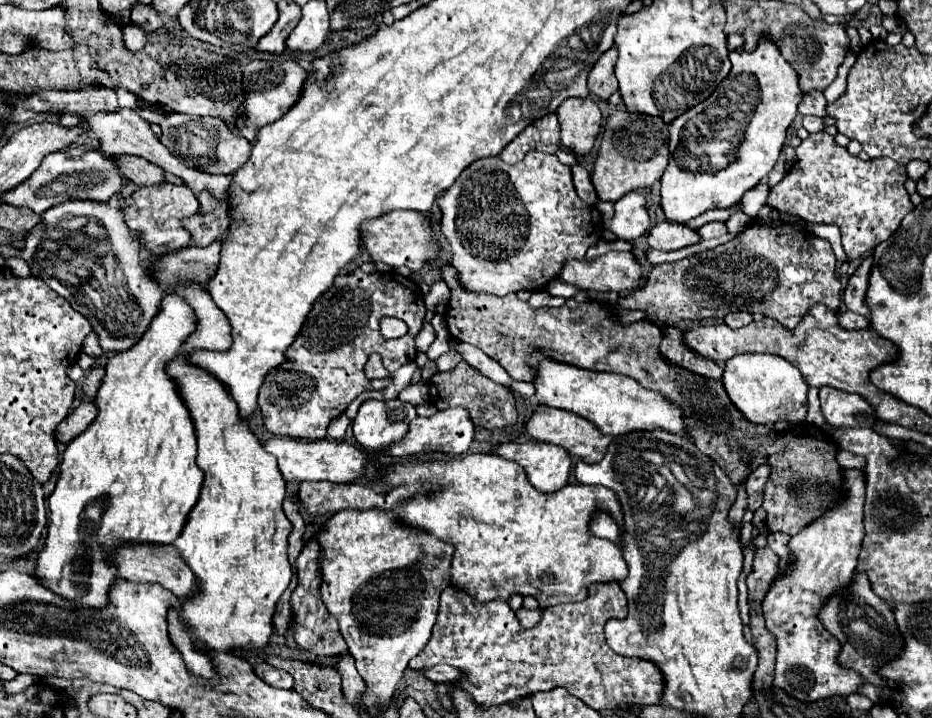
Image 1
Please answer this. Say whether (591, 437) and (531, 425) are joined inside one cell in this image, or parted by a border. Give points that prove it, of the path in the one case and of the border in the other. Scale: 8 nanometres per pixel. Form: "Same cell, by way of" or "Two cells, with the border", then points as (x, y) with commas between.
Same cell, by way of (553, 436)

